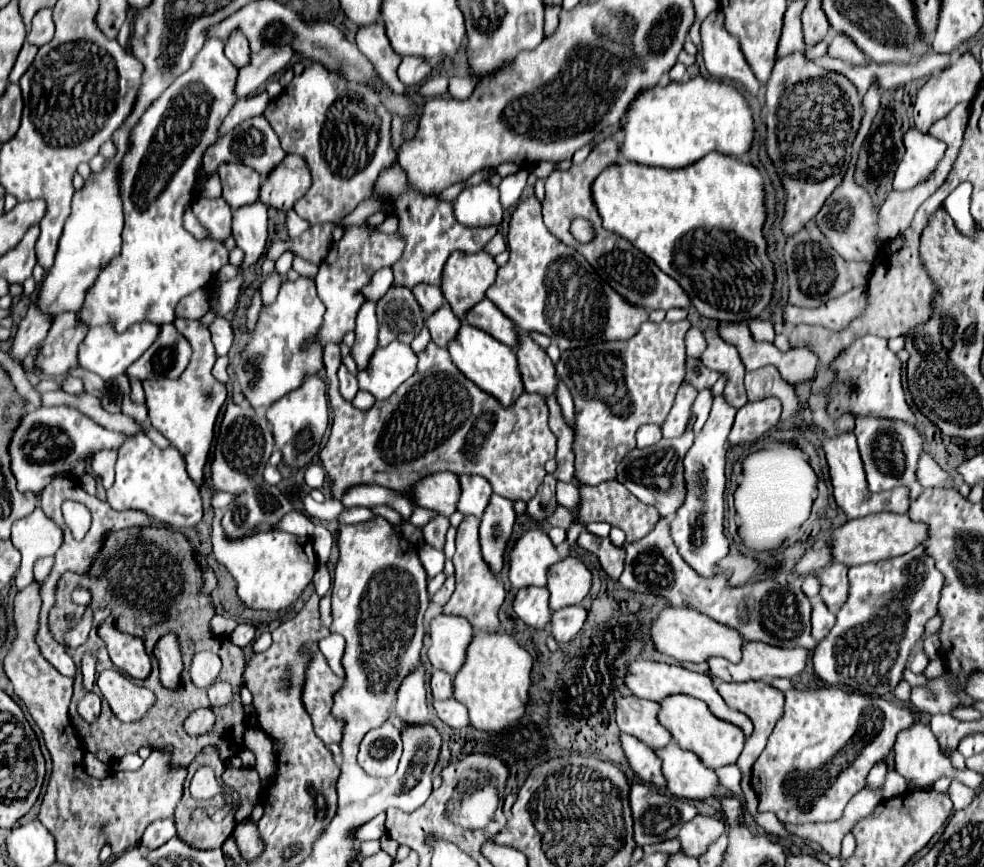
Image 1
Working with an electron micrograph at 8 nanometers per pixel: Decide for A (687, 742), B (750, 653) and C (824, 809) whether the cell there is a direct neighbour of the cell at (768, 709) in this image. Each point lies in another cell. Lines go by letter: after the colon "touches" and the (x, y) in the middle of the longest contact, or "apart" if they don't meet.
A: touches (742, 750)
B: touches (744, 681)
C: touches (769, 735)

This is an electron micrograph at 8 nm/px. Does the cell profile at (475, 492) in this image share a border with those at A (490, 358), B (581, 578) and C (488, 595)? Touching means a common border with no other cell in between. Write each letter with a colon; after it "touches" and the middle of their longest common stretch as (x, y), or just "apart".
A: apart
B: apart
C: touches (472, 515)

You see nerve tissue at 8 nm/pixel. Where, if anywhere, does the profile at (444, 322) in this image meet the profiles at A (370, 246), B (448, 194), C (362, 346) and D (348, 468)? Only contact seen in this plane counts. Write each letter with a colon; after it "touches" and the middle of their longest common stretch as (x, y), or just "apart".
A: apart
B: apart
C: apart
D: touches (438, 345)

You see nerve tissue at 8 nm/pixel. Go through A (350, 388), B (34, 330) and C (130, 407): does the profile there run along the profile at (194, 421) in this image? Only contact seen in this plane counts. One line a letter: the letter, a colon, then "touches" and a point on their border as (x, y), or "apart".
A: apart
B: apart
C: touches (147, 412)

